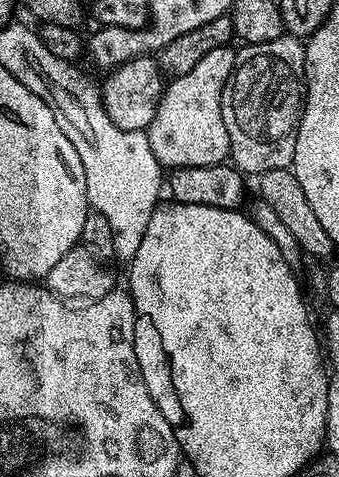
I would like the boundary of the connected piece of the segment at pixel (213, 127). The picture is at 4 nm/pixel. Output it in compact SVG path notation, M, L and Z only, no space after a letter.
M227 46L220 50L211 50L209 54L204 54L204 58L200 58L200 62L196 62L196 66L192 66L192 70L188 70L188 74L173 77L170 82L172 84L167 85L156 118L152 120L148 129L150 145L163 169L212 166L223 163L230 156L228 129L224 124L224 113L221 108L222 95L239 63L239 53L233 52L232 49L233 47Z

